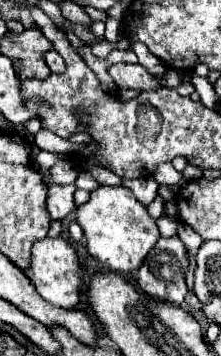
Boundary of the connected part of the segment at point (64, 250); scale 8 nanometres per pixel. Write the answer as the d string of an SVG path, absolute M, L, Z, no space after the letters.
M56 237L56 239L42 239L32 245L32 255L30 255L30 265L24 271L34 289L52 305L64 307L64 309L74 309L78 307L80 299L80 287L82 287L82 269L76 261L76 251L68 245L68 241Z

